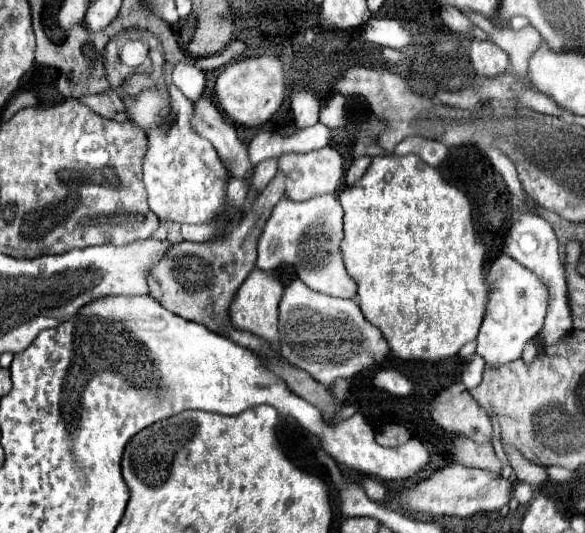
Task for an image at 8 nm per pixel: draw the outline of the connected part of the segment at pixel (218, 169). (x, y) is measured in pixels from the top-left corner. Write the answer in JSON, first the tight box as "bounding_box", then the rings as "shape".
{"bounding_box":[143,87,245,237],"shape":[[[169,87],[169,113],[163,117],[159,125],[147,129],[147,153],[143,157],[143,183],[149,195],[151,211],[163,221],[175,223],[193,223],[193,225],[213,225],[217,237],[225,237],[245,215],[245,211],[235,211],[231,203],[227,203],[227,183],[229,173],[223,161],[219,159],[215,147],[209,139],[201,137],[193,127],[193,103],[175,87]]]}

